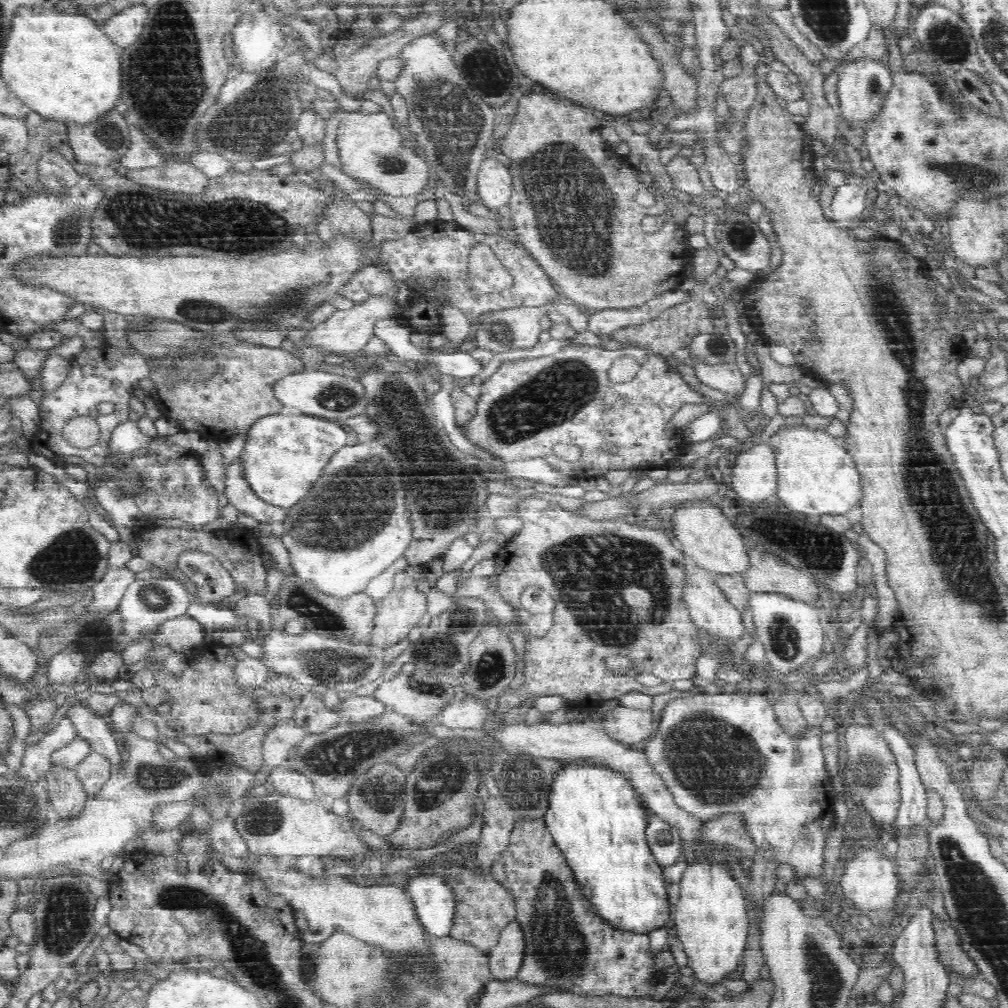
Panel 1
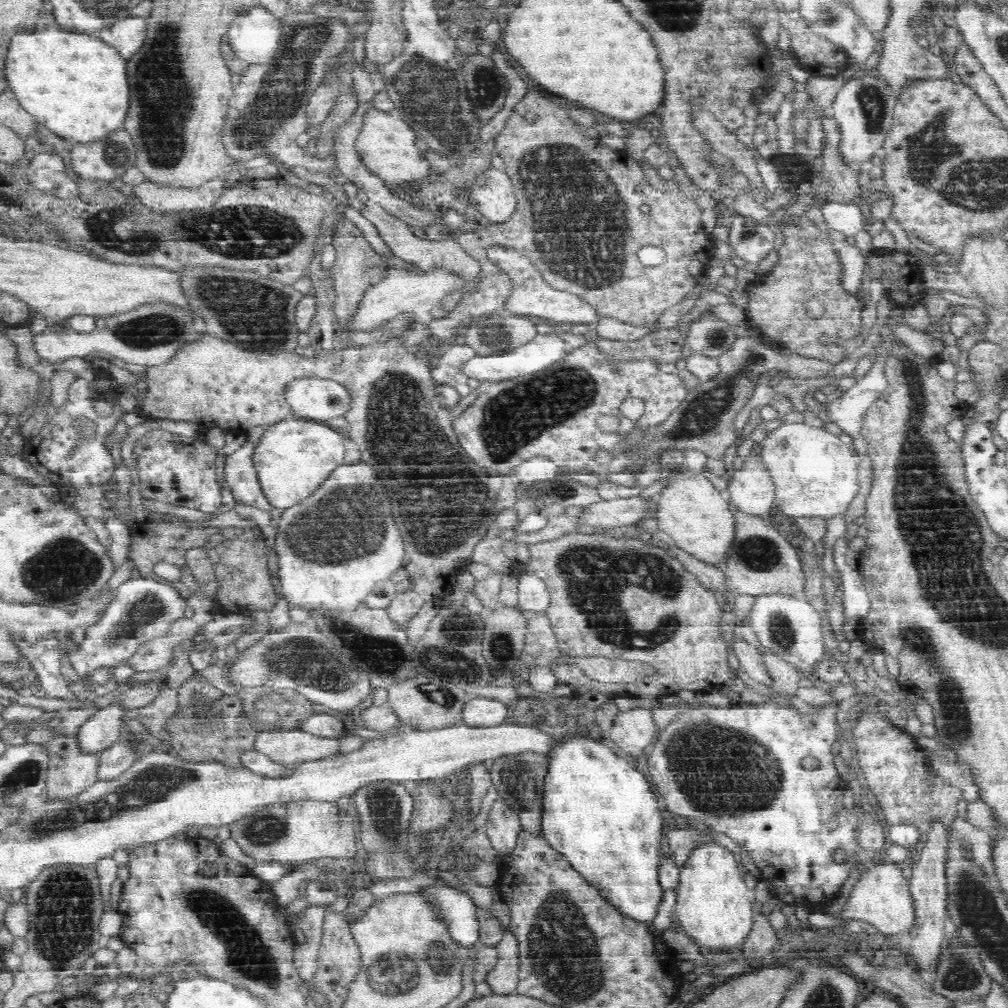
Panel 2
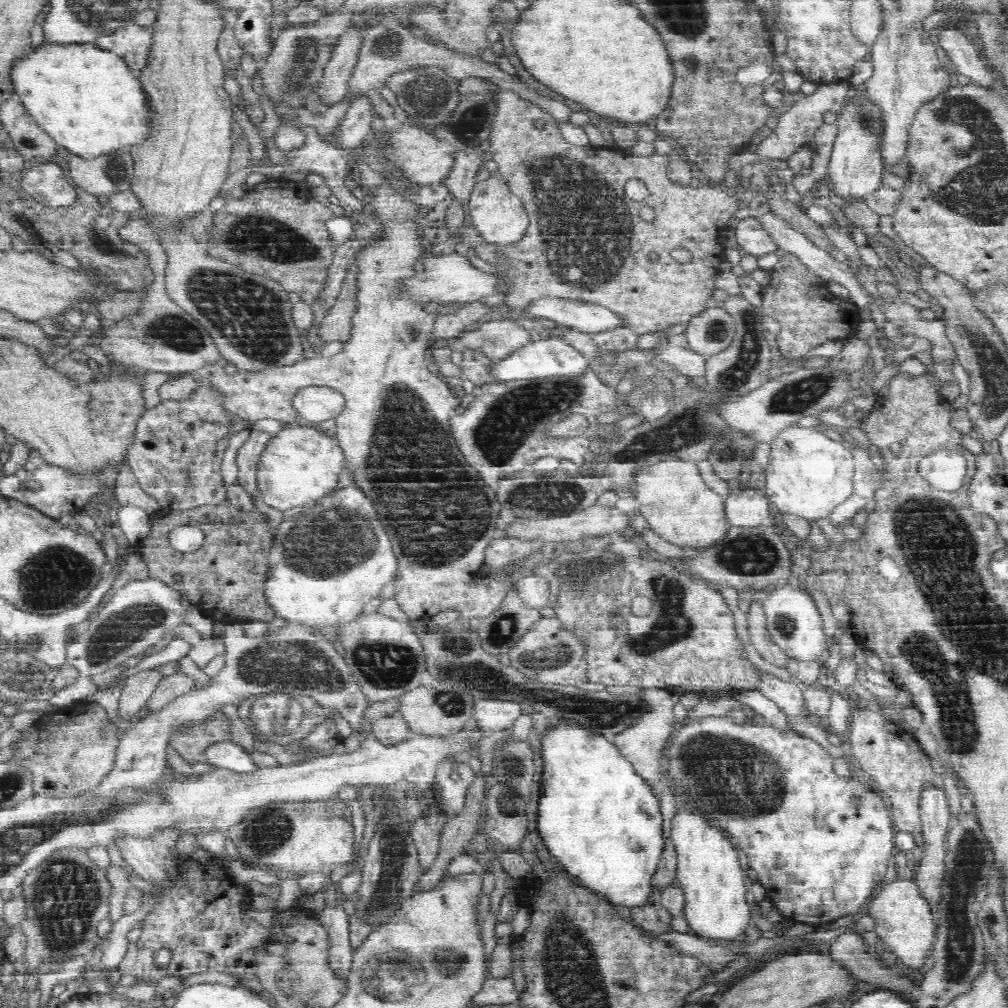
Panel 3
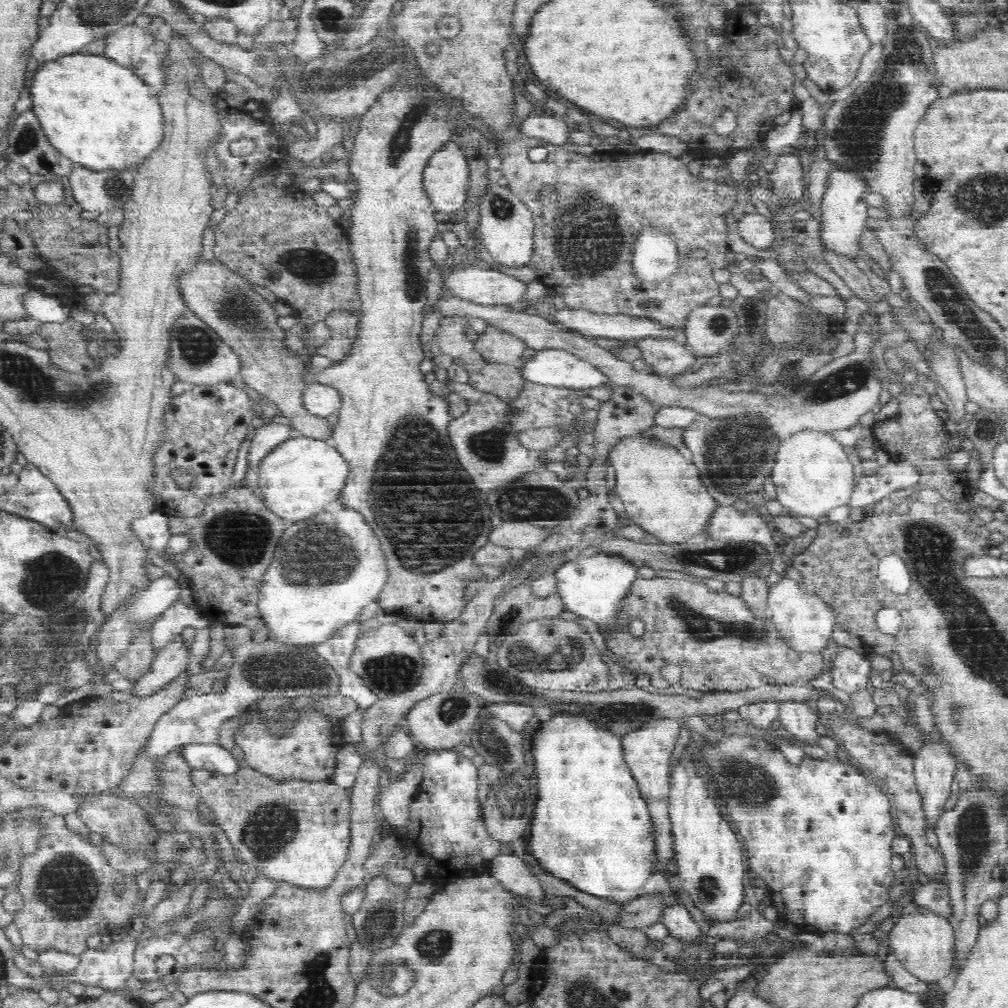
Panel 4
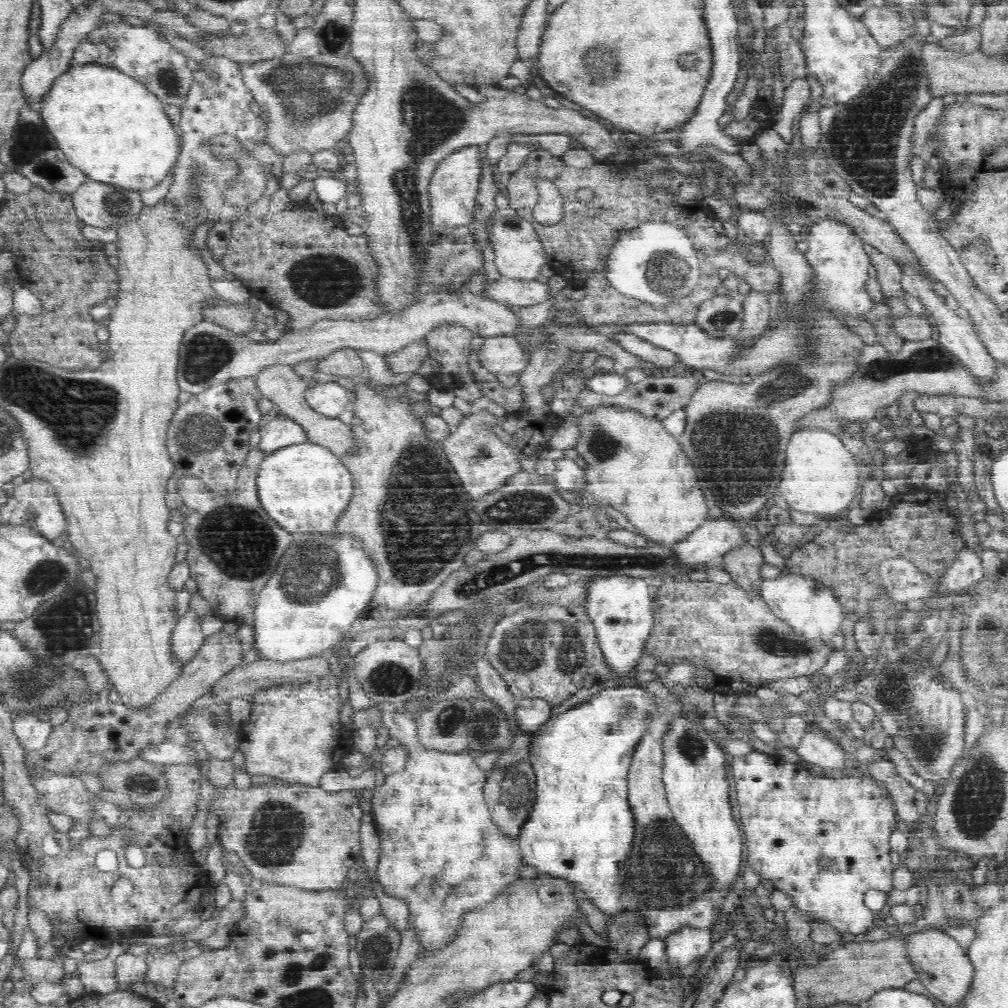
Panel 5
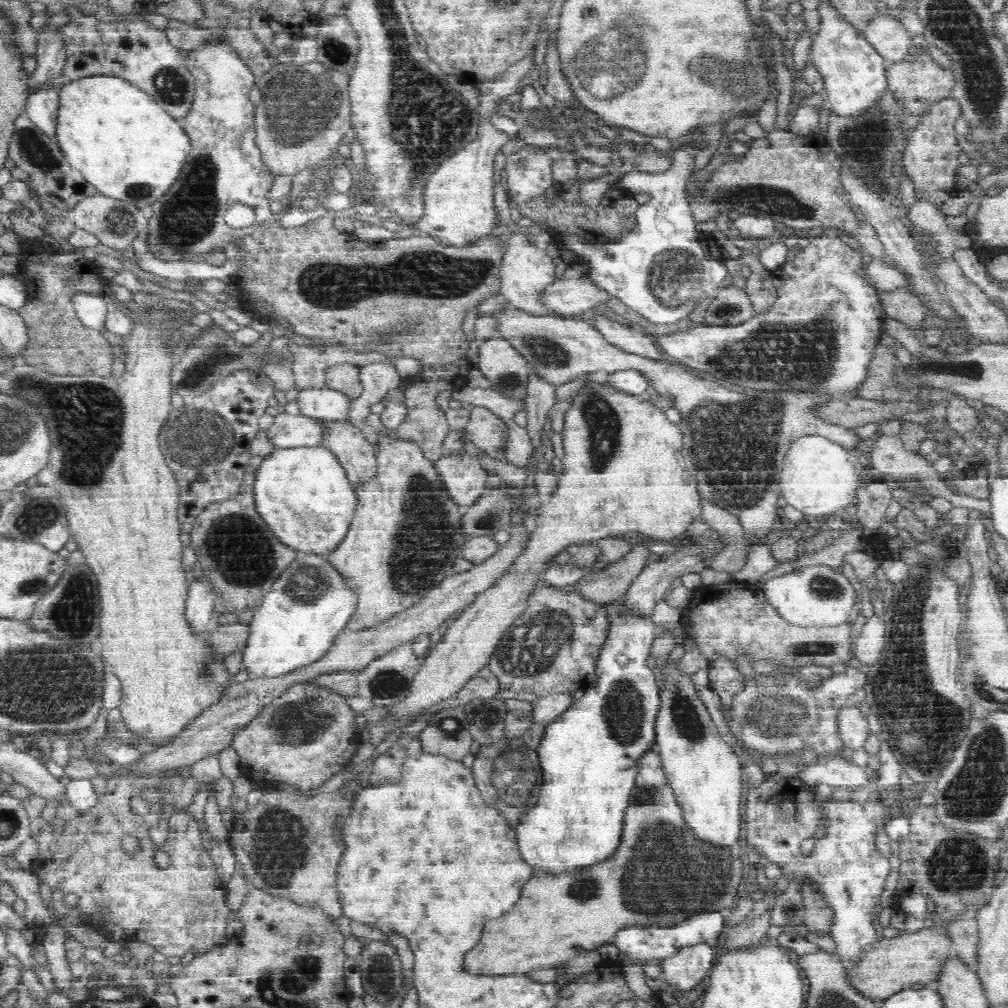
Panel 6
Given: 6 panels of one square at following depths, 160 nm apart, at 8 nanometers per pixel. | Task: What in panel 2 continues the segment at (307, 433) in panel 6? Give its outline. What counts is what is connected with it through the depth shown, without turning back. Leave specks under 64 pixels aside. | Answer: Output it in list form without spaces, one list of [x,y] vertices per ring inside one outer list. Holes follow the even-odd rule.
[[[246,441],[225,460],[225,484],[229,486],[235,502],[256,506],[270,512],[273,506],[264,495],[252,464],[256,442]]]

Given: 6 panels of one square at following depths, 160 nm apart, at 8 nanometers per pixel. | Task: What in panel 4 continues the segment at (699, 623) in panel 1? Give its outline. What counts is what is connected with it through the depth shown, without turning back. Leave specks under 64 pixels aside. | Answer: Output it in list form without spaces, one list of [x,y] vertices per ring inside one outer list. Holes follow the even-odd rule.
[[[782,700],[778,719],[796,740],[806,742],[808,746],[816,748],[821,737],[816,731],[818,714],[818,711],[812,710],[804,702]]]

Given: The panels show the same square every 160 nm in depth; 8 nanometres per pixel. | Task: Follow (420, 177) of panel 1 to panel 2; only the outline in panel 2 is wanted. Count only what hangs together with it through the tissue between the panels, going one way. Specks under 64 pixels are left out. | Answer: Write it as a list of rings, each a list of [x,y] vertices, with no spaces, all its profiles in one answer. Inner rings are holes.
[[[371,108],[364,115],[364,124],[354,143],[357,156],[366,165],[371,173],[379,176],[393,194],[412,202],[413,198],[407,196],[405,191],[396,191],[406,184],[414,184],[420,178],[430,177],[430,162],[423,151],[416,146],[416,132],[402,119],[393,117],[387,112]]]

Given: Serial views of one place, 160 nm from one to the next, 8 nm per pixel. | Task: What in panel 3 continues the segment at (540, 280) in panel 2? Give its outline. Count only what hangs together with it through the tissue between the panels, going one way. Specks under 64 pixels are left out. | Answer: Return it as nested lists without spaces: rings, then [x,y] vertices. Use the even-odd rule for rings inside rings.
[[[559,297],[537,298],[522,313],[548,318],[558,322],[556,326],[570,326],[584,333],[594,334],[624,327],[624,321],[608,308]]]

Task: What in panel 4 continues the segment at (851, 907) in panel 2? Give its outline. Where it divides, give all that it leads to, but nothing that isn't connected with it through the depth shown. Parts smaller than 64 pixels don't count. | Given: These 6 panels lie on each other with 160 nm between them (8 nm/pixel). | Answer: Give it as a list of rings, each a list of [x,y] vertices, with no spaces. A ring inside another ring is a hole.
[[[908,904],[904,916],[890,931],[890,946],[894,956],[904,968],[927,984],[938,982],[952,974],[954,934],[952,925],[943,916],[938,916],[925,908]]]

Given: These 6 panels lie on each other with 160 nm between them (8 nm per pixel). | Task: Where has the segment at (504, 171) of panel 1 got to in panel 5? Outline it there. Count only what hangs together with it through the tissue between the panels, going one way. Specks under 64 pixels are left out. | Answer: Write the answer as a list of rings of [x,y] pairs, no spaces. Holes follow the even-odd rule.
[[[509,205],[506,208],[497,209],[491,218],[493,221],[490,230],[491,245],[495,254],[496,269],[500,276],[514,280],[539,280],[540,276],[543,276],[541,272],[546,264],[546,254],[535,228]]]

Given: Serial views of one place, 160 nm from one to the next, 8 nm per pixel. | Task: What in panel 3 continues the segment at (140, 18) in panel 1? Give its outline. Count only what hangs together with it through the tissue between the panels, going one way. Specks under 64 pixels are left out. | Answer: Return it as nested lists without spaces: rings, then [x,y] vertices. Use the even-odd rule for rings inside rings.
[[[128,22],[110,34],[100,35],[94,44],[116,53],[135,72],[146,65],[152,38],[152,26],[140,26],[135,22]]]

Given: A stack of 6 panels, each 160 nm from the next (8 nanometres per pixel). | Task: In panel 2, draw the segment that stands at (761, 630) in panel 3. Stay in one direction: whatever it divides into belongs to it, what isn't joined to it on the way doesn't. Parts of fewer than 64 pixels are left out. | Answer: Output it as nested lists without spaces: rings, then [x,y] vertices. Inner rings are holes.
[[[766,649],[761,652],[761,655],[768,669],[768,674],[774,678],[772,688],[780,694],[795,695],[800,680],[798,669]]]

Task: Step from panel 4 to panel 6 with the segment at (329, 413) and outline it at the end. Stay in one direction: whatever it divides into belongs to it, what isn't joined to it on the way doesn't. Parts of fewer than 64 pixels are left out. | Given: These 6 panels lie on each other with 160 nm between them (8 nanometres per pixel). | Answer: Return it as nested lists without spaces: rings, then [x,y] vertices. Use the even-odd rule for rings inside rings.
[[[299,389],[296,402],[300,414],[320,421],[345,421],[351,411],[351,398],[336,389]]]

